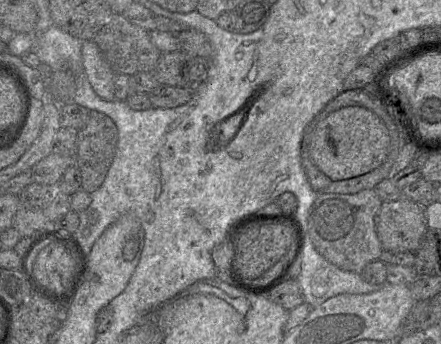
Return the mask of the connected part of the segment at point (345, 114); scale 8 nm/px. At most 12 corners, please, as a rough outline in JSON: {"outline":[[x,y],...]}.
{"outline":[[347,106],[312,128],[311,161],[332,181],[369,173],[390,135]]}

